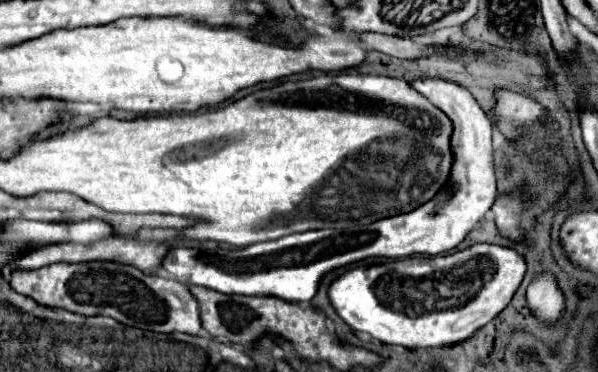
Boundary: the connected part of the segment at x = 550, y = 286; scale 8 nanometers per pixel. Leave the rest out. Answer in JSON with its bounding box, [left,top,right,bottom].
[527,272,563,322]

